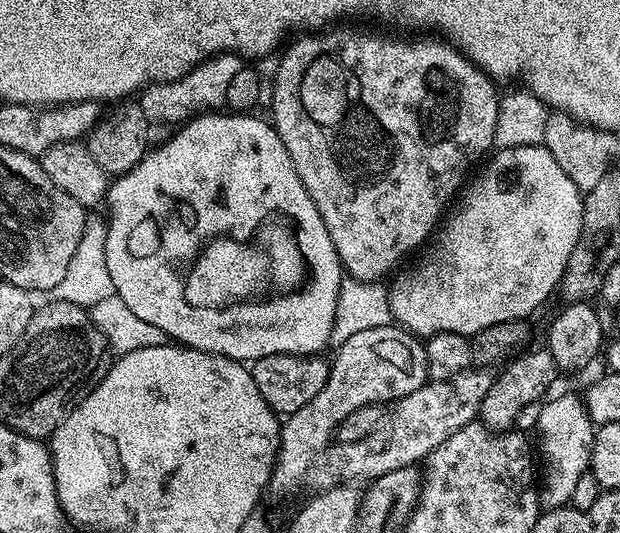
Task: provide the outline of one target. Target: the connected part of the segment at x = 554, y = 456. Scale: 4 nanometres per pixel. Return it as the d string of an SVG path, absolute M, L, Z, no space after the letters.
M562 394L541 405L536 433L540 436L542 456L547 463L542 468L541 505L556 509L567 505L574 494L575 485L587 473L592 459L595 427L588 415L583 399L577 394Z

